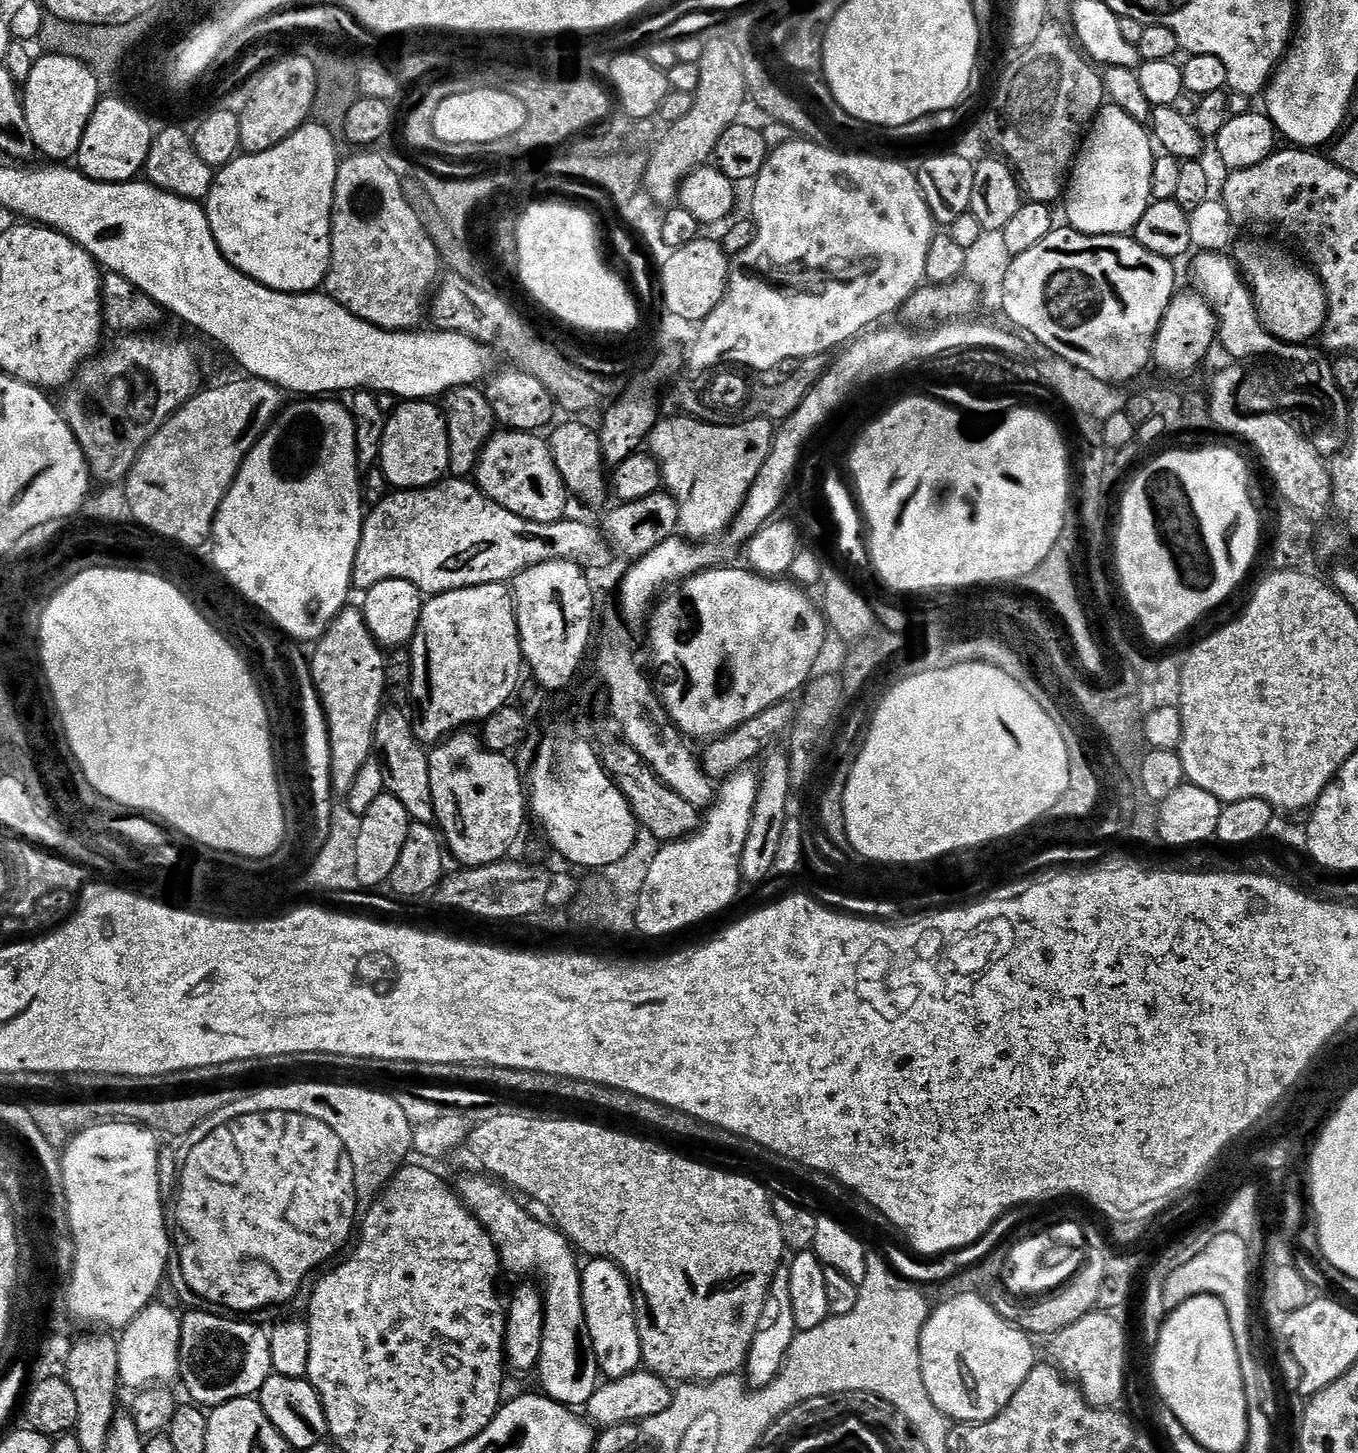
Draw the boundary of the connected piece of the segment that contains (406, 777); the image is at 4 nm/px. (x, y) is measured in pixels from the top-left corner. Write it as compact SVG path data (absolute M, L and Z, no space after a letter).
M385 706L380 709L380 717L374 726L375 759L382 768L382 778L385 779L384 791L402 802L406 814L412 822L432 824L436 819L434 814L434 798L430 794L430 766L425 745L414 734L411 719L404 716L399 707Z

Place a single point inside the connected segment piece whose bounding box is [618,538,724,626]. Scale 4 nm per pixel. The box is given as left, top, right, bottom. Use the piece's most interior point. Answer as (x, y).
(678, 559)

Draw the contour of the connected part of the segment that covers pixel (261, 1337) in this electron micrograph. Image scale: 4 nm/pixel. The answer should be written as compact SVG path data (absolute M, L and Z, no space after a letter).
M212 1310L199 1311L190 1313L188 1317L185 1315L181 1319L180 1371L178 1380L179 1383L184 1383L184 1388L188 1391L187 1399L197 1406L203 1406L205 1409L211 1410L231 1400L246 1398L247 1396L255 1397L259 1393L261 1386L266 1382L266 1378L273 1375L272 1363L270 1362L270 1342L268 1341L269 1333L267 1331L263 1332L258 1325L252 1324L256 1322L249 1322L244 1318L229 1318Z

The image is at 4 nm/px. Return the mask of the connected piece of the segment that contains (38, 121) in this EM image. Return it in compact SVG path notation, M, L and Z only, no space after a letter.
M51 54L41 57L33 59L30 78L22 84L26 126L30 126L30 138L41 157L68 162L75 157L78 146L82 146L82 134L86 134L86 126L102 99L102 80L74 58Z

